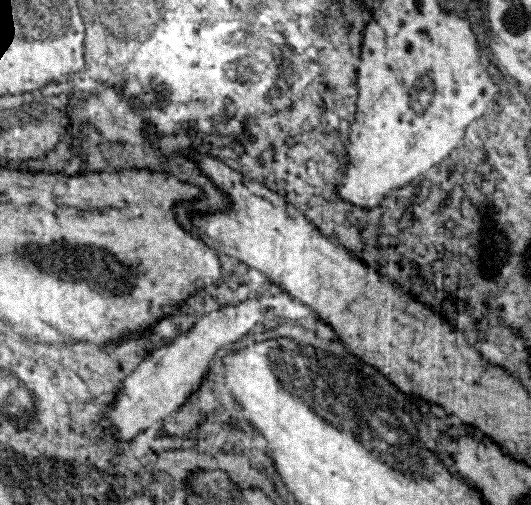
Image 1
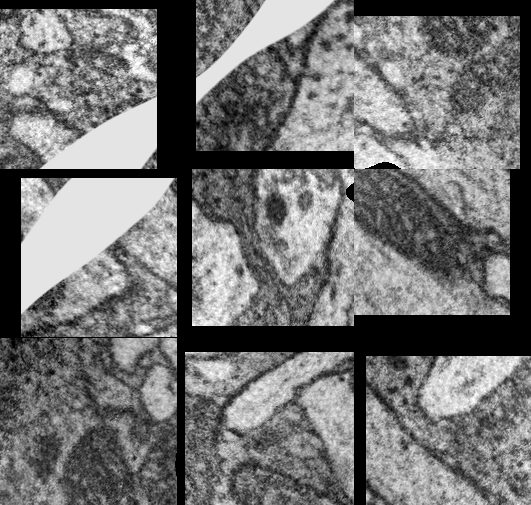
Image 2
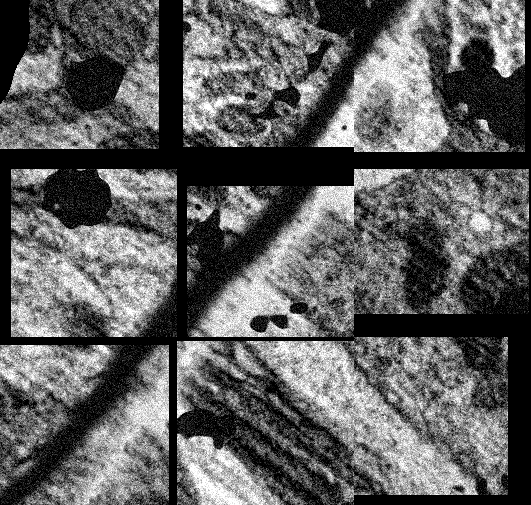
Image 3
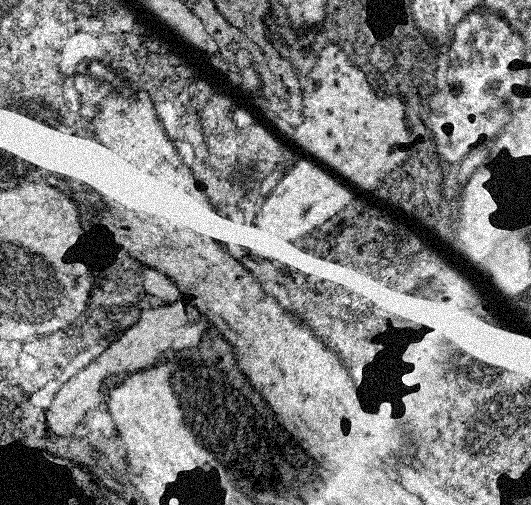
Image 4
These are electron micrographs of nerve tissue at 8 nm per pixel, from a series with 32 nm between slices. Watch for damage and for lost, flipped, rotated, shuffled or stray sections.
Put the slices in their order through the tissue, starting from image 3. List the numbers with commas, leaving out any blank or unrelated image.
3, 1, 2, 4

